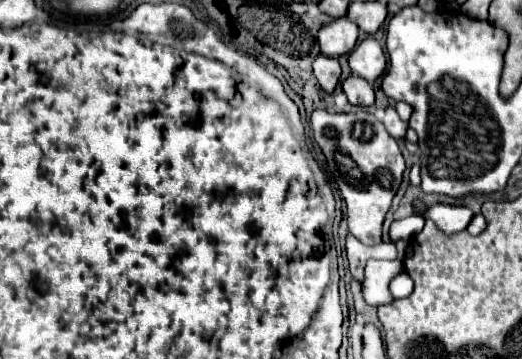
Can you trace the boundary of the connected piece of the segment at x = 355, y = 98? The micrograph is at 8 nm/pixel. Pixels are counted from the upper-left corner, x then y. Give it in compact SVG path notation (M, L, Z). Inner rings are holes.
M357 75L347 77L341 83L341 87L343 87L343 93L347 95L347 101L351 105L363 105L363 107L367 107L367 105L373 105L373 101L375 101L373 87L365 79L361 79Z

